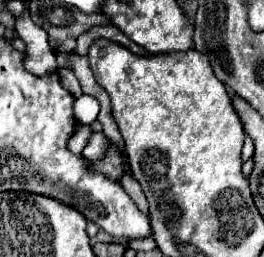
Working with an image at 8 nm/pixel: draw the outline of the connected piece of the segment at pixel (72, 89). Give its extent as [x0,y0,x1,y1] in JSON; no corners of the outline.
[57,68,83,97]

